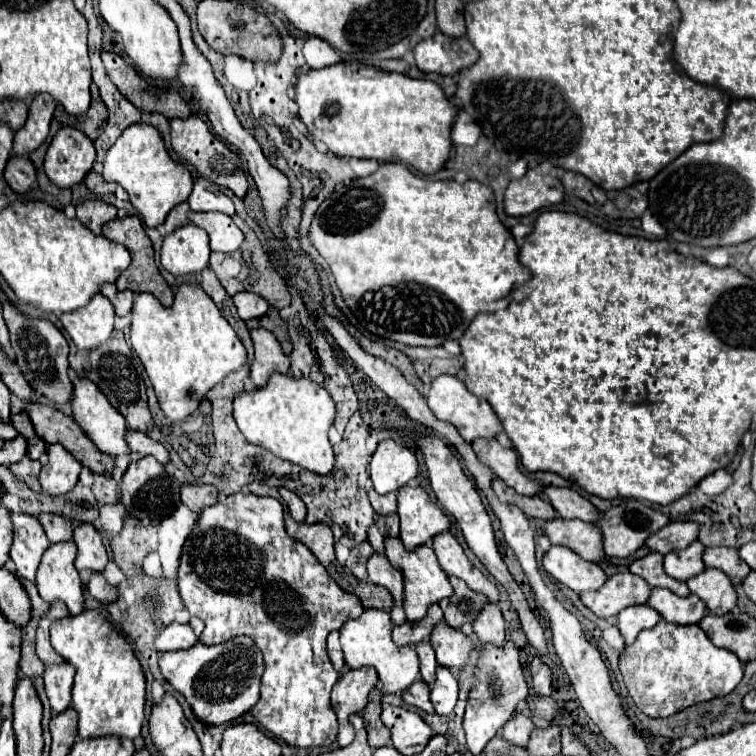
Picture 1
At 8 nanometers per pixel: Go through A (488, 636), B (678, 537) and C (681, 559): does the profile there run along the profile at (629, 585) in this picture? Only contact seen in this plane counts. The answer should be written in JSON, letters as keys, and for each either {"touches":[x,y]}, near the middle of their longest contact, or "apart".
{"A":"apart","B":"apart","C":"apart"}

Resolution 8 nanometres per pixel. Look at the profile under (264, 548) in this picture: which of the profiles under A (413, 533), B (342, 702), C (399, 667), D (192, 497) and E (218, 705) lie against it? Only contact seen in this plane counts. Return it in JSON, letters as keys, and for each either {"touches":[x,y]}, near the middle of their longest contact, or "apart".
{"A":"apart","B":{"touches":[334,710]},"C":{"touches":[351,619]},"D":{"touches":[206,506]},"E":{"touches":[256,647]}}

